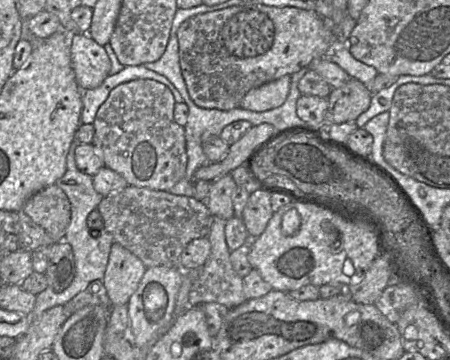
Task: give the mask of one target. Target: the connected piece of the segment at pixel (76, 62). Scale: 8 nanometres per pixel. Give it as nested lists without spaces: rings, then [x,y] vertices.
[[[70,34],[72,66],[82,91],[95,89],[109,76],[111,61],[105,48],[89,34]]]

